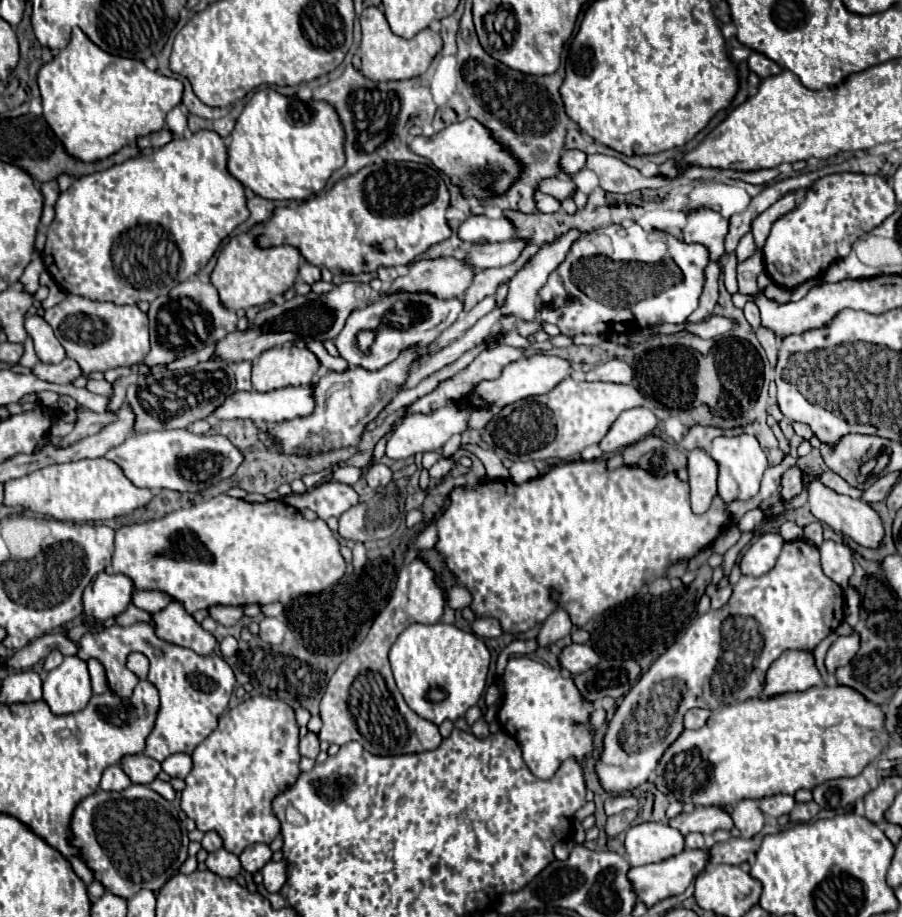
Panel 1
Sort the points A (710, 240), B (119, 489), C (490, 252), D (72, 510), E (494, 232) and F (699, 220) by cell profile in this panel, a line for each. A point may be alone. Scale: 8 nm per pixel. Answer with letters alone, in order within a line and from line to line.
A F
B D
C
E

